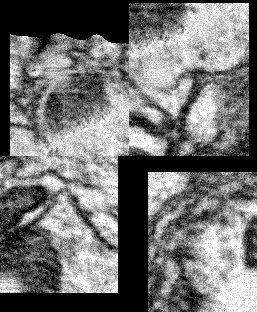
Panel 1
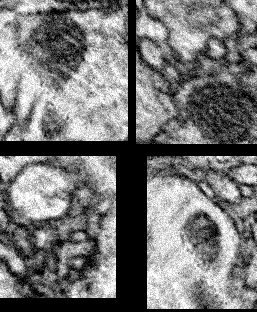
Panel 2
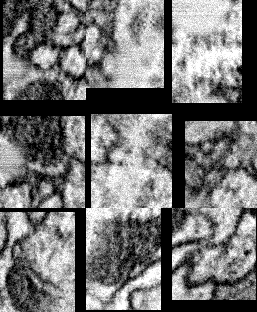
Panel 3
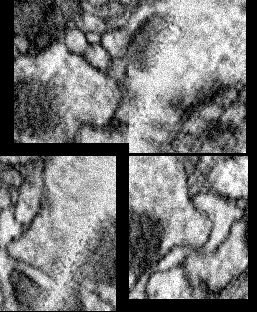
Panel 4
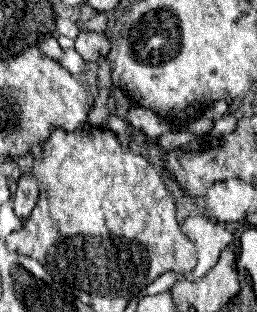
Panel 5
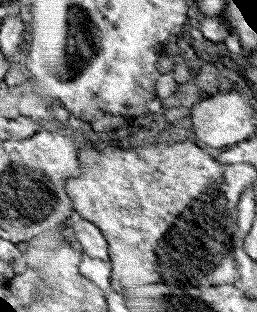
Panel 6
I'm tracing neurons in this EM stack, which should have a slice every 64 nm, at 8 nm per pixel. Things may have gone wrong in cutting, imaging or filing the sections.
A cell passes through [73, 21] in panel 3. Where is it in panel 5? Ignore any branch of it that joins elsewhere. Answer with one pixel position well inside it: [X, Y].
[67, 28]

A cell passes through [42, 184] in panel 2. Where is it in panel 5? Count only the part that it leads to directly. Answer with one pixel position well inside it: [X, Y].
[231, 201]

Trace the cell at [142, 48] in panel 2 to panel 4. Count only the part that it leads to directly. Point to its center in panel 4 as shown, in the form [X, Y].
[29, 194]

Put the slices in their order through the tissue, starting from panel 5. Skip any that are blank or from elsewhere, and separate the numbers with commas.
5, 4, 1, 6, 3, 2

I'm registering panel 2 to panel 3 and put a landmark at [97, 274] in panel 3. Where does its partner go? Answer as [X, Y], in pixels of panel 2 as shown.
[40, 30]

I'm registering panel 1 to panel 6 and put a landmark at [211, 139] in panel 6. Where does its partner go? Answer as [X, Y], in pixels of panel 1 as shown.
[213, 86]

